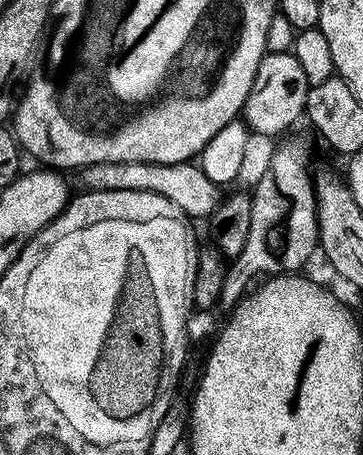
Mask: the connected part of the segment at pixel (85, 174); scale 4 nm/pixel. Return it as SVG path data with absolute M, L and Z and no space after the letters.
M192 161L187 163L95 163L89 167L79 168L78 175L80 175L80 183L82 185L80 187L85 192L134 189L137 193L147 193L157 200L174 201L174 205L178 205L178 209L182 209L184 214L193 220L200 219L203 215L204 218L211 216L222 198L221 188L217 184L212 183L209 177L206 177L203 169Z

